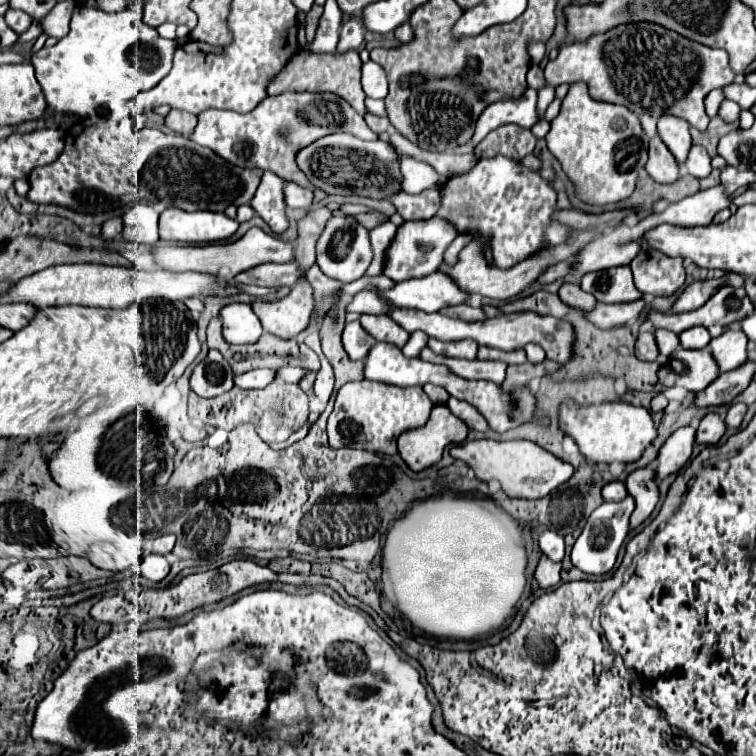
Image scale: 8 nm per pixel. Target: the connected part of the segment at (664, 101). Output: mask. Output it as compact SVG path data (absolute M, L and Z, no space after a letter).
M650 21L622 23L586 41L562 45L558 57L546 65L544 75L548 85L538 91L540 115L544 115L544 109L550 105L556 85L584 81L588 83L590 97L596 101L620 103L638 115L648 111L656 119L670 109L670 115L686 119L700 131L706 131L708 125L702 103L704 97L714 87L730 85L736 77L724 49L706 47Z

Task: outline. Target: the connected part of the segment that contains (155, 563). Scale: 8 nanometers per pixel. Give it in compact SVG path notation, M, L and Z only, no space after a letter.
M146 555L142 559L142 577L150 581L162 581L170 573L170 563L164 555Z

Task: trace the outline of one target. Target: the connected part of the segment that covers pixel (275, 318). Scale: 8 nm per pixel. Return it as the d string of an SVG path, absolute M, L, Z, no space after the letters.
M300 279L288 297L266 303L252 303L254 313L260 317L266 333L272 333L280 339L294 339L308 329L314 315L314 295L312 287Z

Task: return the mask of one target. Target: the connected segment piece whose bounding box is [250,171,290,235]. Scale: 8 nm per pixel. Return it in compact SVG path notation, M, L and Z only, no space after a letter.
M264 171L264 177L260 181L260 189L256 191L256 197L252 199L252 209L270 225L274 233L284 233L290 225L286 215L286 201L284 201L284 185L280 177L274 173Z

